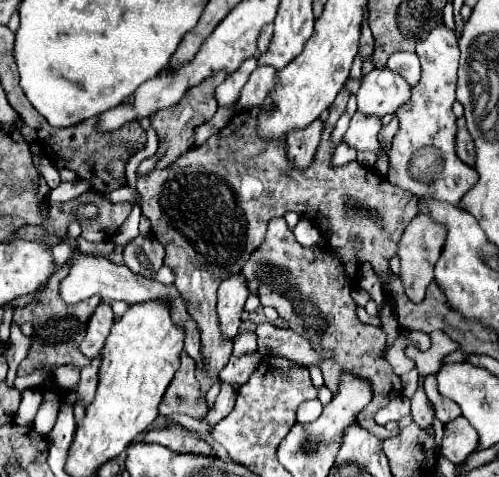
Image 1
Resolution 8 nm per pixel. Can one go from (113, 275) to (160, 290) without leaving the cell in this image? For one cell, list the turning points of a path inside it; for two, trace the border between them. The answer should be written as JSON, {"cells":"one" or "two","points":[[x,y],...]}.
{"cells":"one","points":[[137,291]]}

